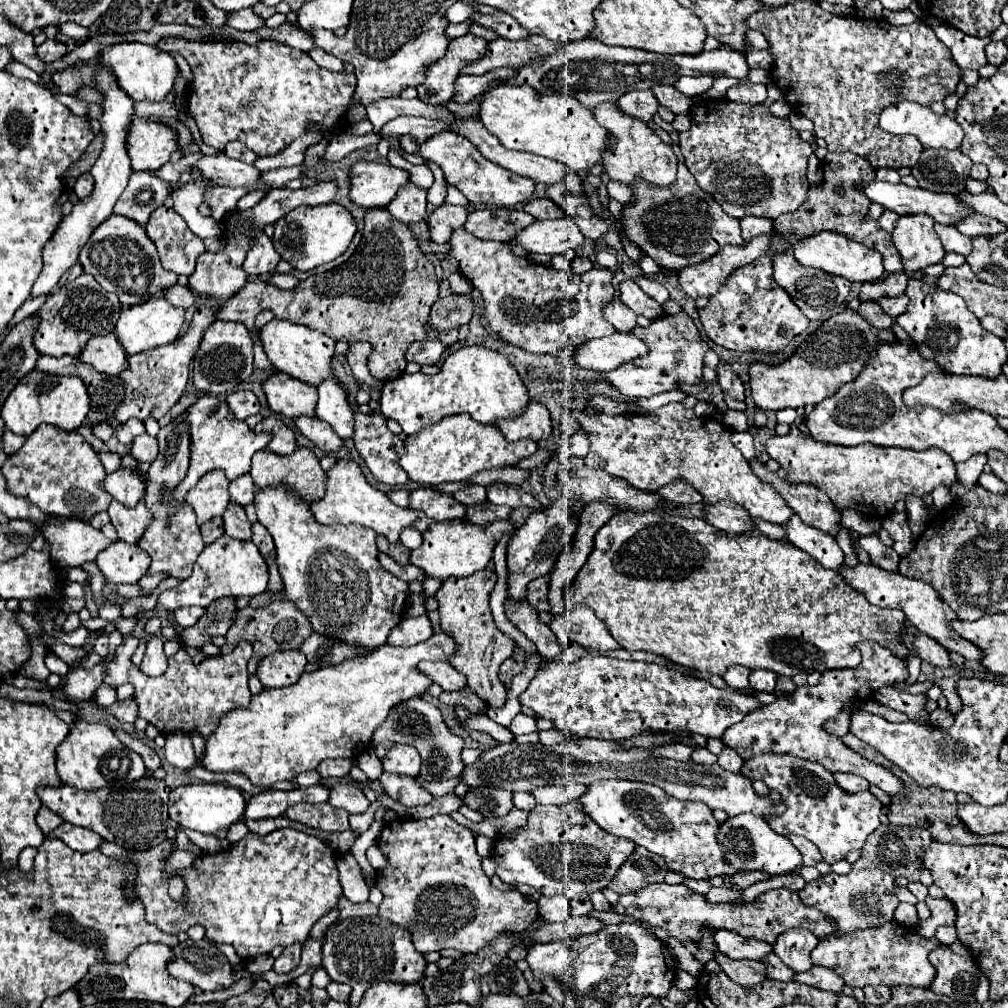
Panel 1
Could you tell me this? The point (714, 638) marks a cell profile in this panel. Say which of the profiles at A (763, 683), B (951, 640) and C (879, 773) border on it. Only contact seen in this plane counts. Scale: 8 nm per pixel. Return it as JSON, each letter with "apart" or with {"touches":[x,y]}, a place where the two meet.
{"A":{"touches":[766,670]},"B":{"touches":[869,600]},"C":{"touches":[860,655]}}

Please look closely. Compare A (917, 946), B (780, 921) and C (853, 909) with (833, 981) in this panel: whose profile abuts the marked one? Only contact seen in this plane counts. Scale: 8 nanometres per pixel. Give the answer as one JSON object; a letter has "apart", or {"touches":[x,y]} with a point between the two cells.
{"A":{"touches":[833,971]},"B":"apart","C":"apart"}

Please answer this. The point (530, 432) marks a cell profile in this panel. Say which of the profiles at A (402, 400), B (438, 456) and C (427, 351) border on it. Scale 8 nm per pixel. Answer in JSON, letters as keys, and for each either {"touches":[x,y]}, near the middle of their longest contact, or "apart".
{"A":{"touches":[515,417]},"B":{"touches":[515,441]},"C":"apart"}

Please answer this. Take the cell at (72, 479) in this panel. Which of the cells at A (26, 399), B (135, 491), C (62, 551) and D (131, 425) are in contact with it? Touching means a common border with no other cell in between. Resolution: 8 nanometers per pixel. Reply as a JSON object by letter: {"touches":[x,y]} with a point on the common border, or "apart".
{"A":{"touches":[52,425]},"B":{"touches":[105,489]},"C":{"touches":[73,518]},"D":"apart"}

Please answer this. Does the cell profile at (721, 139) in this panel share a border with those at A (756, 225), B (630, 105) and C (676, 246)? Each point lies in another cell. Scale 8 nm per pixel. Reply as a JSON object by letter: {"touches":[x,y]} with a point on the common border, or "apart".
{"A":{"touches":[756,216]},"B":"apart","C":{"touches":[708,193]}}

